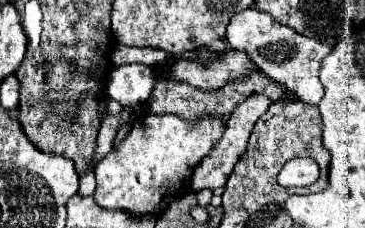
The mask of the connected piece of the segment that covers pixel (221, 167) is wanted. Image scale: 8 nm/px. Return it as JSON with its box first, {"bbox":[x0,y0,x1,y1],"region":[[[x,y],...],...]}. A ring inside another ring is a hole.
{"bbox":[192,95,270,191],"region":[[[250,95],[244,103],[240,103],[236,107],[236,111],[232,113],[232,117],[230,117],[230,121],[226,125],[226,131],[224,131],[222,139],[196,165],[196,171],[192,173],[192,189],[194,191],[200,191],[200,189],[218,189],[218,187],[224,187],[226,185],[230,173],[234,171],[234,165],[240,161],[240,155],[244,155],[244,149],[248,145],[248,139],[250,139],[250,133],[252,133],[254,123],[266,113],[268,105],[270,105],[270,99],[268,97],[264,97],[264,95]]]}

